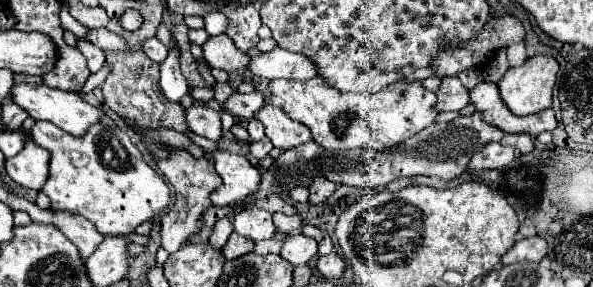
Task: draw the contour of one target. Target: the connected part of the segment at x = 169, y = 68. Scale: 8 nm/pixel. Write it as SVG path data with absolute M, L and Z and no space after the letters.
M170 50L168 58L160 64L160 86L164 94L174 102L180 102L182 96L186 94L188 82L180 72L180 52L178 50Z

